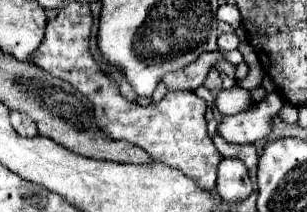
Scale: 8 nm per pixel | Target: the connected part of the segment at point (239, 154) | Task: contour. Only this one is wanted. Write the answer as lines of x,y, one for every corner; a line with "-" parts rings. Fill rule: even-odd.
220,135
214,137
214,145
222,153
222,157
240,159
248,169
258,165
258,155
256,155
256,147
254,145
230,145

